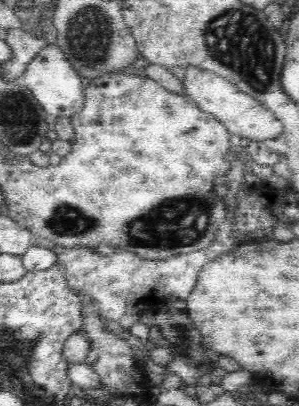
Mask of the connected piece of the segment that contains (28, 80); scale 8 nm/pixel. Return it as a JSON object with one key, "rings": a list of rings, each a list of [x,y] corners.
{"rings":[[[47,45],[43,50],[37,52],[35,59],[28,63],[27,70],[23,72],[21,81],[33,93],[49,119],[70,117],[84,104],[82,78],[72,68],[59,46]]]}

